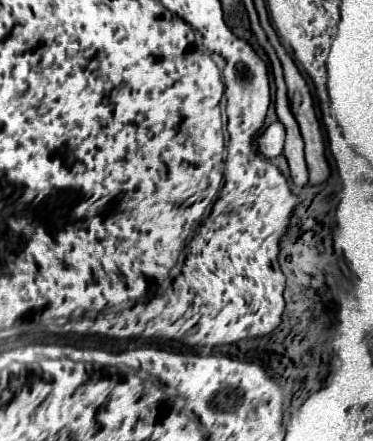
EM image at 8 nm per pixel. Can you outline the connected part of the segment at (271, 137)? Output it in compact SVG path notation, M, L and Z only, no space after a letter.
M273 122L259 138L257 138L257 148L265 158L275 158L283 152L285 144L285 128L281 122Z

